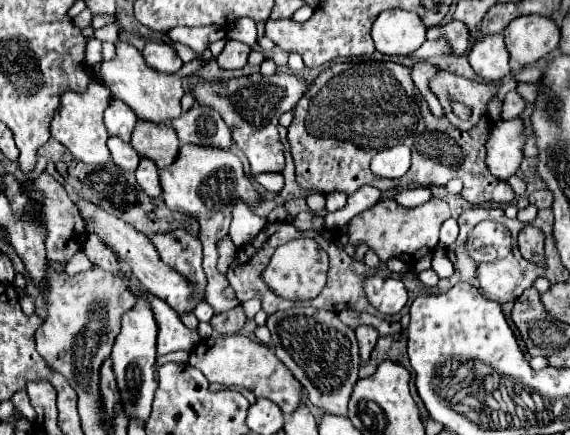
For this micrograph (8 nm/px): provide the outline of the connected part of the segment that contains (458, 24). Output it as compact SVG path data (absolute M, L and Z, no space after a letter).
M452 21L444 27L430 27L428 29L428 39L436 39L436 37L446 37L452 45L454 55L464 55L466 47L468 47L468 27L462 21Z

